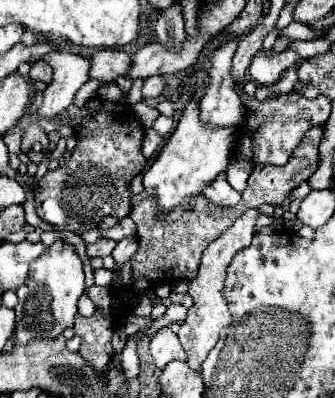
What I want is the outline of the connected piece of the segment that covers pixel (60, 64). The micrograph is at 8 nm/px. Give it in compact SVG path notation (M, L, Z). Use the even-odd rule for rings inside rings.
M49 53L45 61L53 67L53 81L43 91L45 99L39 113L45 119L53 119L73 103L75 93L89 79L91 61L75 53Z

